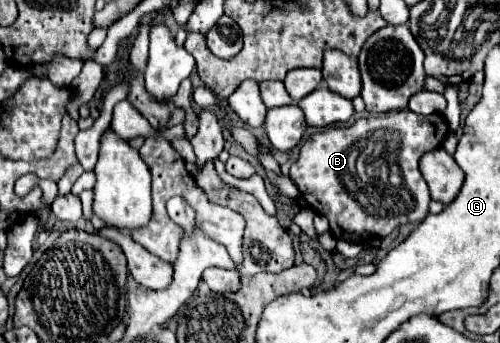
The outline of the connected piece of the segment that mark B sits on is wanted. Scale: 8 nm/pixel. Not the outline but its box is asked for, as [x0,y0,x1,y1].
[289,110,449,244]

